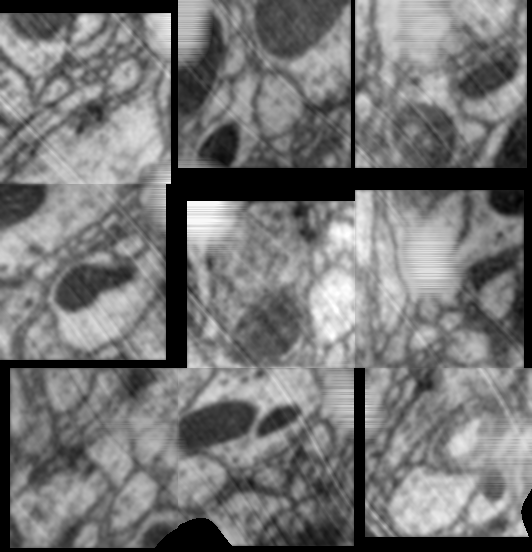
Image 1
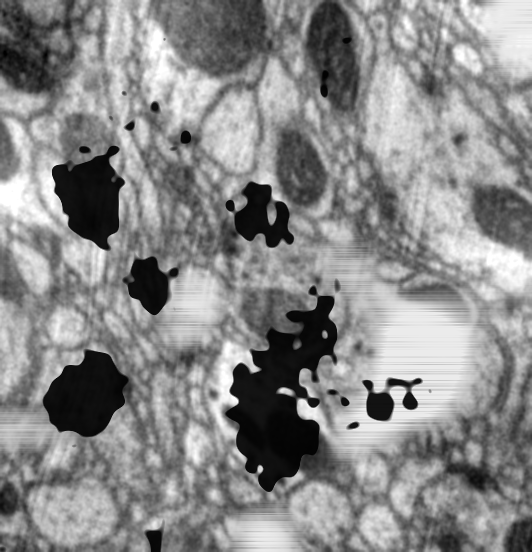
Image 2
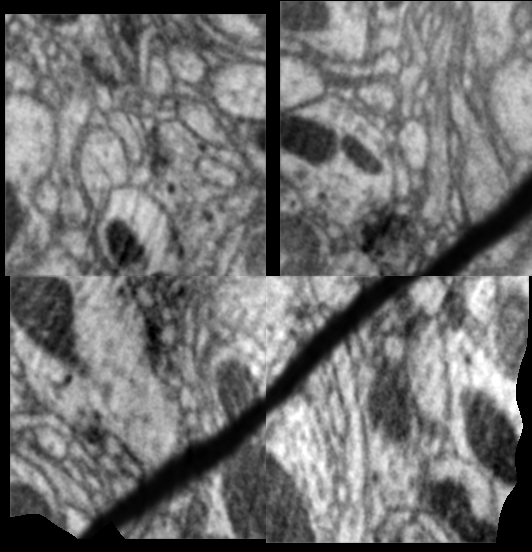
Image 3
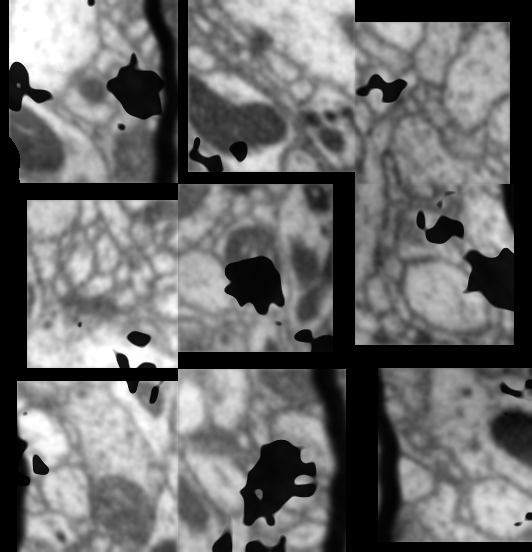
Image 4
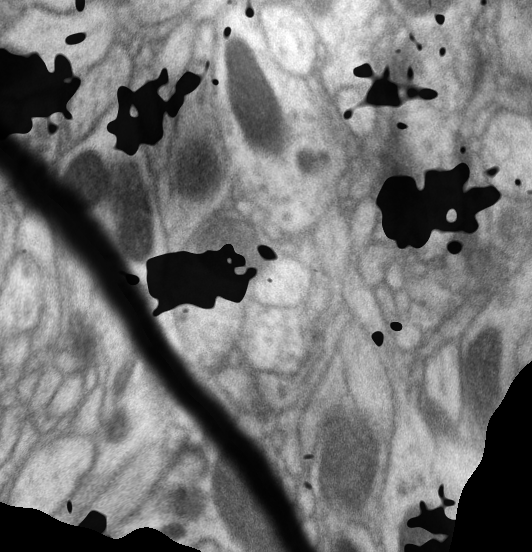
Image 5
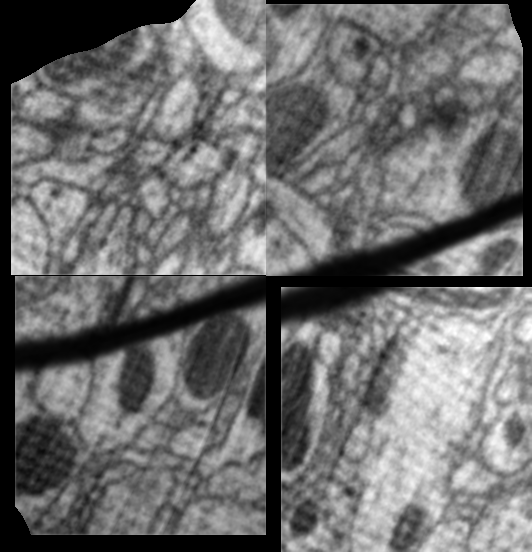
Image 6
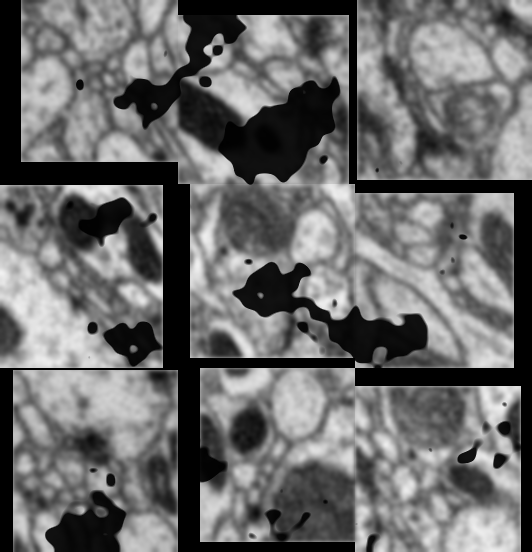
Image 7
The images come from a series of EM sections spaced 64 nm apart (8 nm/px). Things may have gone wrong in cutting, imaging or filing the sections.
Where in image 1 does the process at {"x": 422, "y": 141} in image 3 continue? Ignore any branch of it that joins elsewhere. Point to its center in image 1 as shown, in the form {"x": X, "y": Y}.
{"x": 316, "y": 442}

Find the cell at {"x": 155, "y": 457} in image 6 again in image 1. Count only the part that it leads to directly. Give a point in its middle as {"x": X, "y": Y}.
{"x": 136, "y": 497}

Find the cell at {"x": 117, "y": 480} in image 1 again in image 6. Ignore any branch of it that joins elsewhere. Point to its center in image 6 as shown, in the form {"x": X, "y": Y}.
{"x": 190, "y": 442}

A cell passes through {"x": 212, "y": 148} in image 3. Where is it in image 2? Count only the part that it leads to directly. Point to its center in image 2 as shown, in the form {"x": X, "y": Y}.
{"x": 362, "y": 357}

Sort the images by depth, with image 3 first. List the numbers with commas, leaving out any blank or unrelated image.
3, 2, 1, 7, 5, 4, 6

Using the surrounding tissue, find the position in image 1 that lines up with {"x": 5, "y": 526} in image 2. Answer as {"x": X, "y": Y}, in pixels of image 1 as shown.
{"x": 493, "y": 513}

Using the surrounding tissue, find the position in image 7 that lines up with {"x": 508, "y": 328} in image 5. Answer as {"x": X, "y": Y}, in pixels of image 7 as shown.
{"x": 502, "y": 210}

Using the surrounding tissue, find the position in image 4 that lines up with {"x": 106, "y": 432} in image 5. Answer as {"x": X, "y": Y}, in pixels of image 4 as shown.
{"x": 325, "y": 190}

